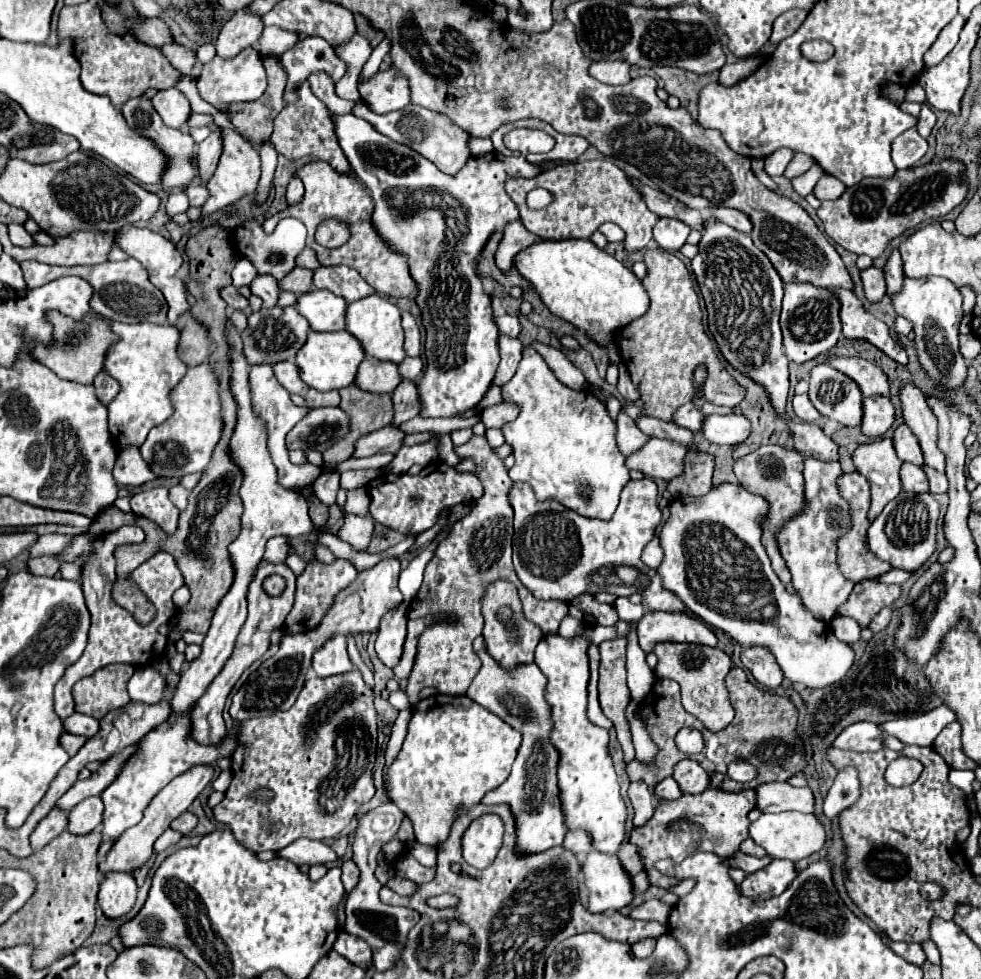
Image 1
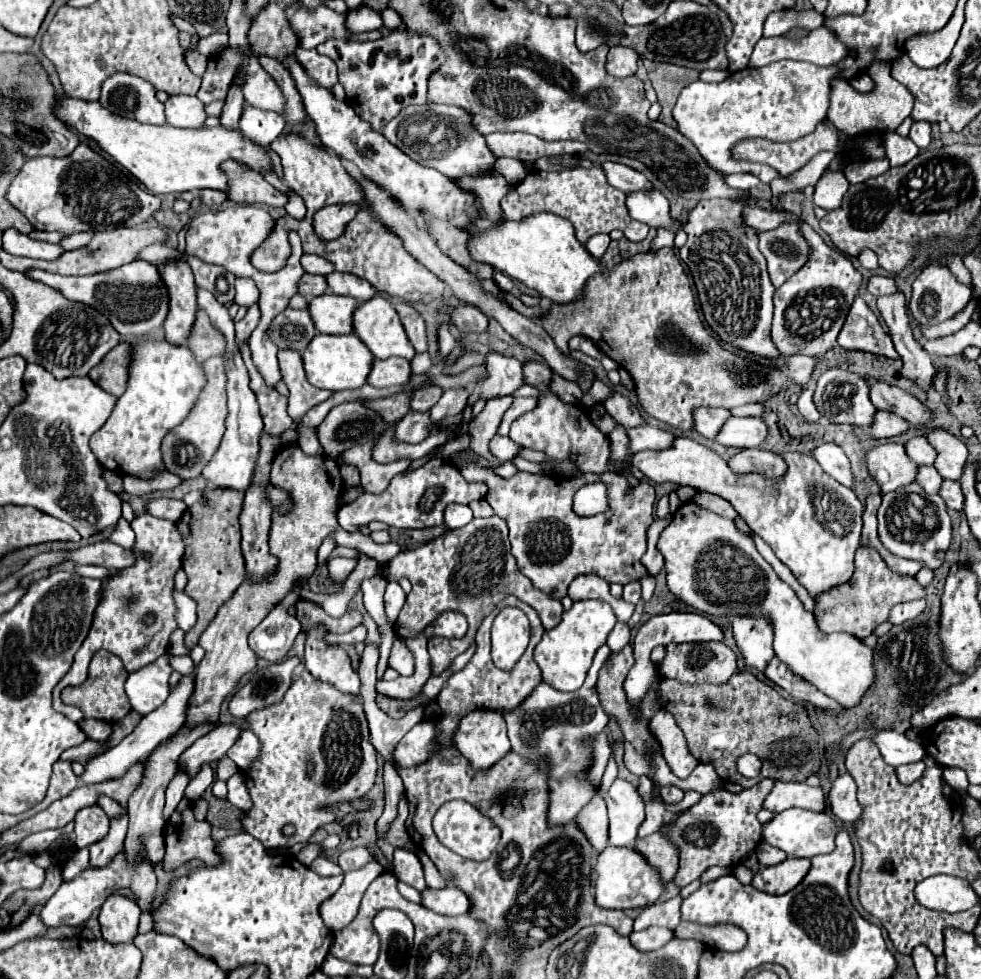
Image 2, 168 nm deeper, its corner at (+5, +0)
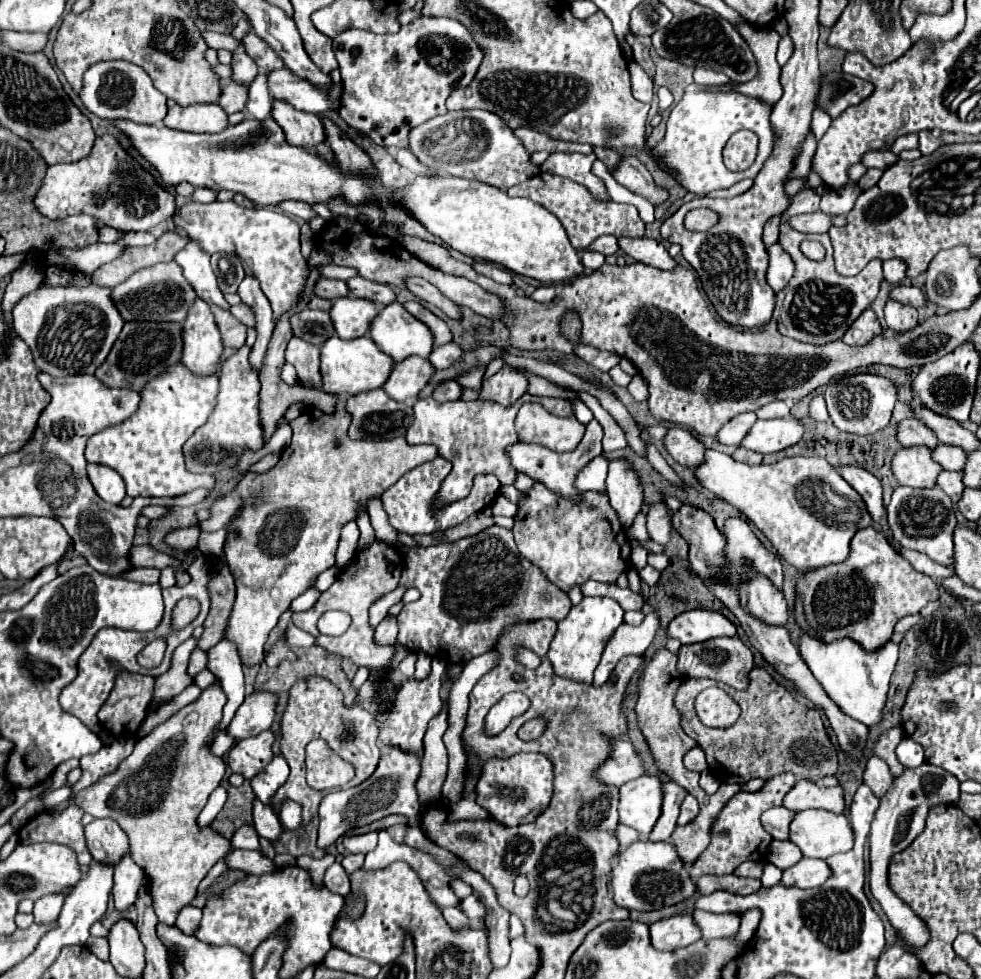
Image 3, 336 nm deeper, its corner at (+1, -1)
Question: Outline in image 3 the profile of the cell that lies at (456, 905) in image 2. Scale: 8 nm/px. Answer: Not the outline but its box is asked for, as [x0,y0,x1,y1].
[460,896,486,928]

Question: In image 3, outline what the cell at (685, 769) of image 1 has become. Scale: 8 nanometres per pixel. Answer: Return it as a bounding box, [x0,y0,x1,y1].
[684,748,706,772]

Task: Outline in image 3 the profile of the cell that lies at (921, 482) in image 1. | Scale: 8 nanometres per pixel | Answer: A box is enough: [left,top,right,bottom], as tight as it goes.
[938,470,964,504]

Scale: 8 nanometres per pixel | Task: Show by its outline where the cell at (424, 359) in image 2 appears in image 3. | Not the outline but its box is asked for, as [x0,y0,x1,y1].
[428,342,464,370]

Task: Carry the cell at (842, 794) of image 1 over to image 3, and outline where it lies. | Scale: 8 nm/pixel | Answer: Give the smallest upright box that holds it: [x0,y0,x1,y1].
[896,738,924,768]

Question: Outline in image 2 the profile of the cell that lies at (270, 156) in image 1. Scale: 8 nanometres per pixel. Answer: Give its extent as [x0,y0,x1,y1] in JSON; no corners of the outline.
[240,107,286,147]

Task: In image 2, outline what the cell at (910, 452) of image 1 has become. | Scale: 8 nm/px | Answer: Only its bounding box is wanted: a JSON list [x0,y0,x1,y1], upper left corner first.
[904,437,936,465]

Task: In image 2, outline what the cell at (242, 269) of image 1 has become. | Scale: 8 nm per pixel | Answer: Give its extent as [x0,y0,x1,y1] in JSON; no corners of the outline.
[234,277,258,307]

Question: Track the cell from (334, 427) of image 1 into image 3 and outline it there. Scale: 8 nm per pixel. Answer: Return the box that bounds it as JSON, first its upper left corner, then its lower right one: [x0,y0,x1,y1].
[346,388,414,440]

